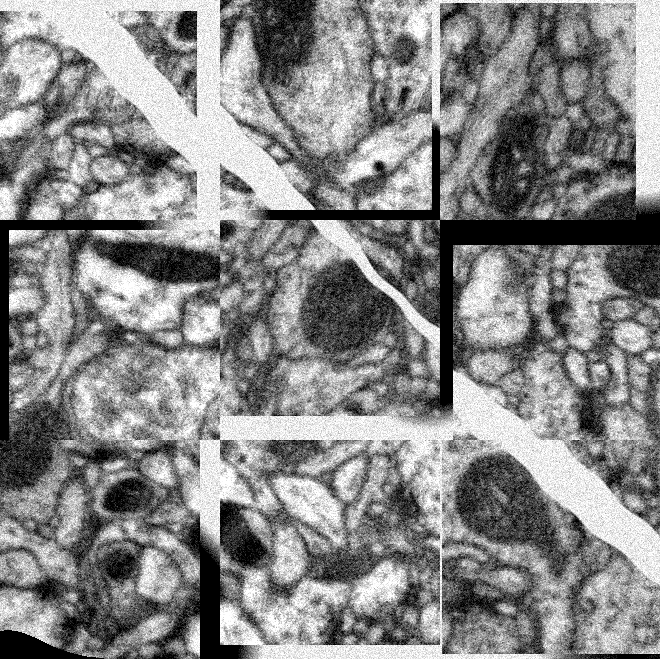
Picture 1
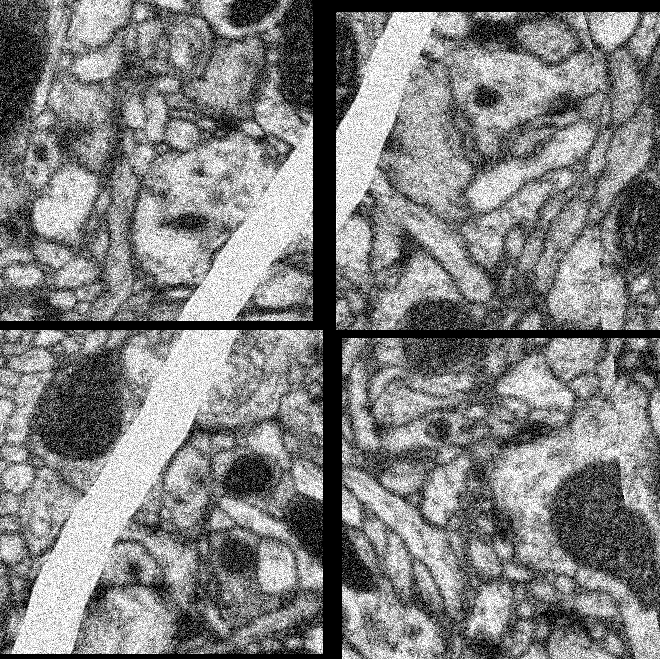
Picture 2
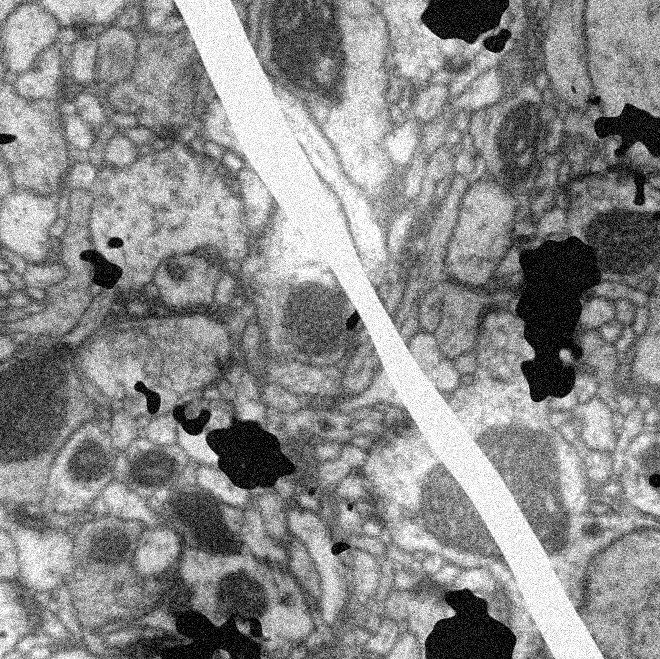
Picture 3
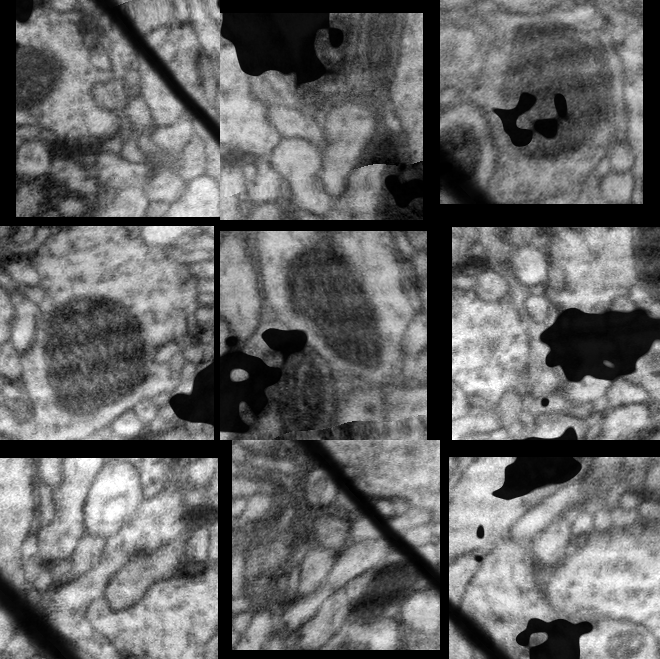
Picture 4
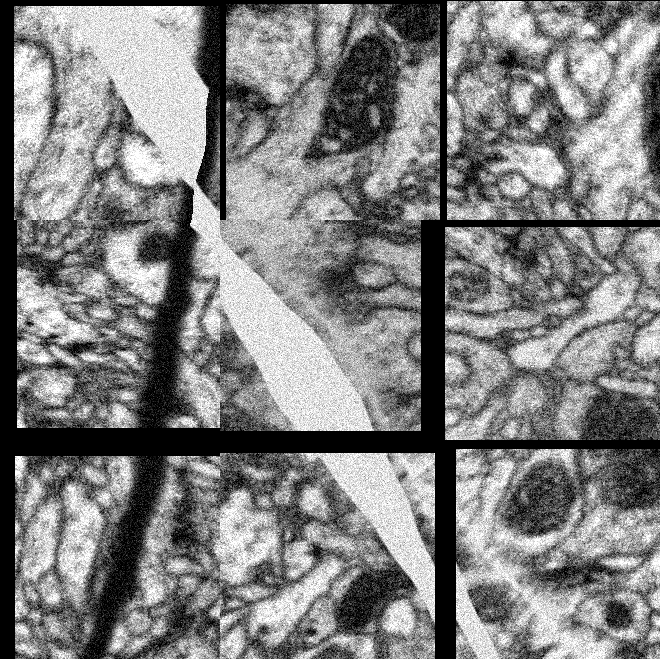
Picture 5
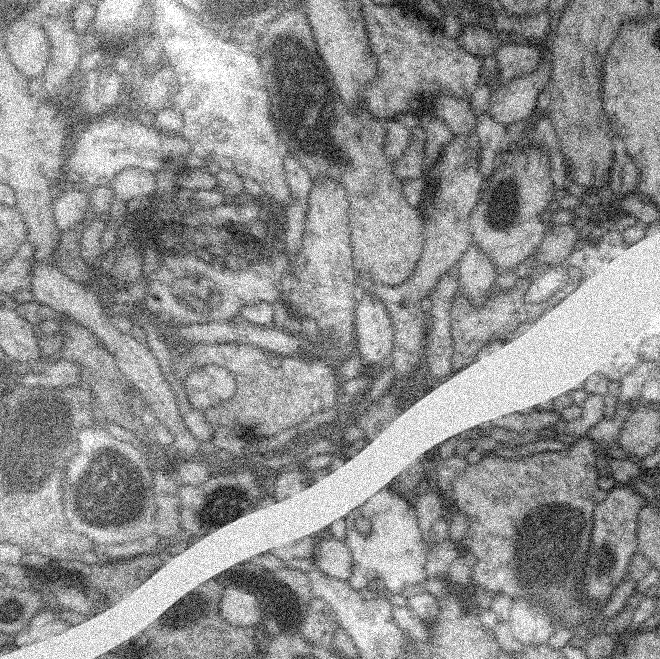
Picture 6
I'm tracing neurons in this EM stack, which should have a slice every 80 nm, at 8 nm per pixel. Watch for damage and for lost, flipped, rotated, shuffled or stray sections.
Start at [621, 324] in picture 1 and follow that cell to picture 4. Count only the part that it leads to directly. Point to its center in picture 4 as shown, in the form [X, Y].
[32, 161]

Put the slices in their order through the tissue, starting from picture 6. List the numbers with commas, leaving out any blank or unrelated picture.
6, 5, 4, 3, 2, 1

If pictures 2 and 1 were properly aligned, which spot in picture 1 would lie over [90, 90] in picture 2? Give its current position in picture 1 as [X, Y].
[19, 137]

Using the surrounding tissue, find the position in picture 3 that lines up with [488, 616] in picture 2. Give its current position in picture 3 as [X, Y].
[362, 592]

